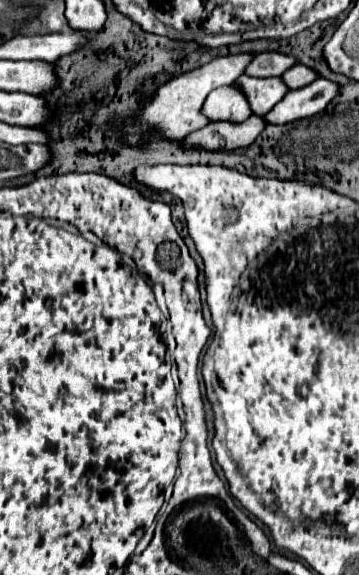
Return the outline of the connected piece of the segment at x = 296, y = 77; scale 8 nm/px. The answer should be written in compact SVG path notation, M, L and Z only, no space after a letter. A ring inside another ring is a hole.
M296 63L282 75L282 79L288 89L300 89L300 87L306 87L308 83L312 83L314 79L318 79L318 75L316 75L316 71L308 71L308 67L300 67L300 63Z

